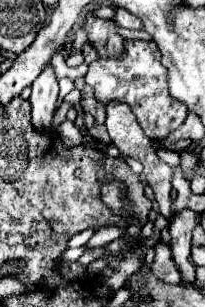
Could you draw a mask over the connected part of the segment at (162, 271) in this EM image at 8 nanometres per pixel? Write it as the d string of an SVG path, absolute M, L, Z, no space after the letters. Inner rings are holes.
M157 243L155 245L157 249L157 255L155 255L155 263L151 265L153 273L163 281L163 283L169 283L169 285L179 285L181 283L181 275L179 275L179 269L171 257L171 249L169 245L165 243Z

